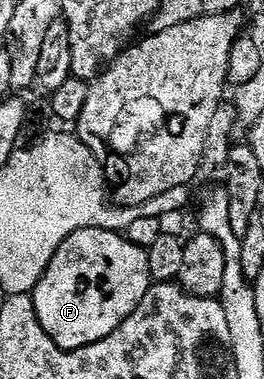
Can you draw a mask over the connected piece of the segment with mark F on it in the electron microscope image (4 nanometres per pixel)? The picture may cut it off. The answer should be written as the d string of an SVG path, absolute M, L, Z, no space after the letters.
M84 228L72 232L72 236L60 244L56 256L52 256L44 276L32 291L32 297L36 316L50 339L62 350L79 350L116 332L116 328L120 328L120 324L124 324L124 320L136 312L140 300L144 300L151 285L148 256L143 247L132 244L116 230Z

